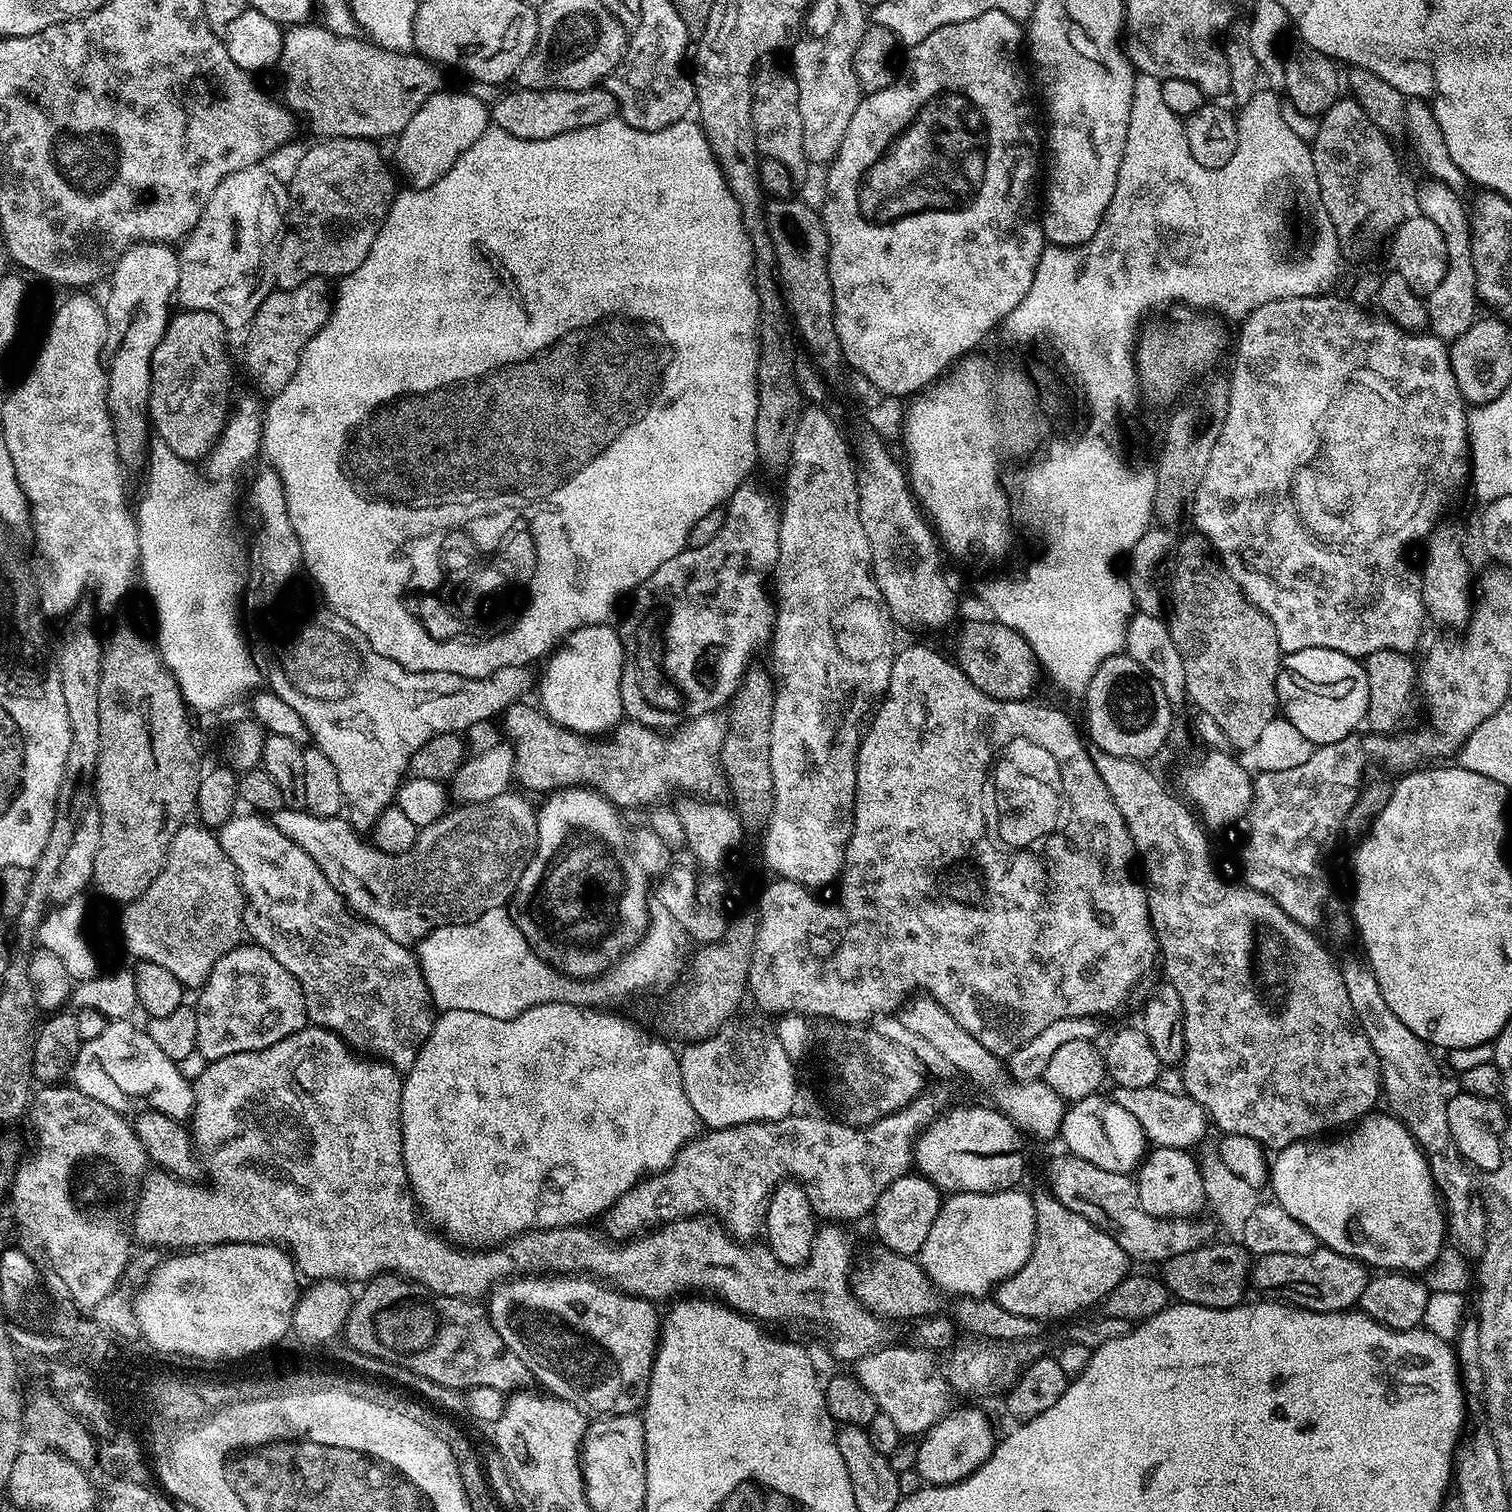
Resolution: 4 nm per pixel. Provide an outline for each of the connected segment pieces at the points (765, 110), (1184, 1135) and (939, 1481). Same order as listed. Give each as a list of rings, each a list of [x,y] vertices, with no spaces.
[[[764,62],[755,69],[752,78],[752,129],[756,135],[756,147],[761,157],[769,156],[774,162],[782,162],[786,170],[792,175],[793,181],[800,179],[810,171],[806,158],[806,150],[802,146],[802,114],[798,114],[798,86],[794,82],[791,71],[775,68]]]
[[[1161,1086],[1151,1088],[1118,1088],[1113,1087],[1111,1099],[1122,1106],[1127,1113],[1138,1120],[1147,1139],[1157,1148],[1187,1148],[1191,1149],[1204,1136],[1204,1131],[1210,1128],[1207,1112],[1198,1102],[1191,1100],[1187,1094],[1179,1091],[1167,1092]]]
[[[976,1408],[949,1411],[919,1441],[915,1470],[930,1486],[944,1487],[968,1479],[978,1466],[988,1460],[996,1445],[996,1437],[987,1416]]]

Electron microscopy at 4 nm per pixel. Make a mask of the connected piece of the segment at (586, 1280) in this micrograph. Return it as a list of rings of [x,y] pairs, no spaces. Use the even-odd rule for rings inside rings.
[[[525,1274],[497,1284],[487,1297],[486,1307],[498,1338],[526,1362],[533,1381],[540,1383],[541,1389],[572,1403],[585,1414],[593,1412],[591,1415],[596,1418],[631,1416],[643,1409],[662,1323],[653,1301],[629,1296],[584,1274]]]

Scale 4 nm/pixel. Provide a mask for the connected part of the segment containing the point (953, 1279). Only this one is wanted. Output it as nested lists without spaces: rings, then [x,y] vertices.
[[[1020,1191],[958,1192],[941,1203],[938,1218],[934,1218],[934,1226],[930,1226],[930,1234],[926,1234],[926,1242],[922,1242],[922,1250],[918,1254],[921,1268],[941,1293],[949,1292],[952,1298],[984,1298],[997,1284],[1018,1274],[1018,1270],[1026,1266],[1026,1258],[1030,1258],[1030,1250],[1034,1246],[1036,1223],[1032,1197],[1027,1191]]]

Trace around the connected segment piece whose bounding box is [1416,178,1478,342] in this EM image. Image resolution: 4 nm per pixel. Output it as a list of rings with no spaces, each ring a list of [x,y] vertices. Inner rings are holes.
[[[1427,179],[1416,194],[1417,211],[1428,218],[1438,230],[1442,230],[1446,242],[1447,268],[1441,282],[1425,297],[1427,306],[1427,329],[1440,340],[1451,342],[1462,336],[1476,319],[1474,308],[1478,305],[1476,275],[1474,274],[1471,221],[1467,207],[1458,198],[1459,193],[1446,187],[1439,179]]]

